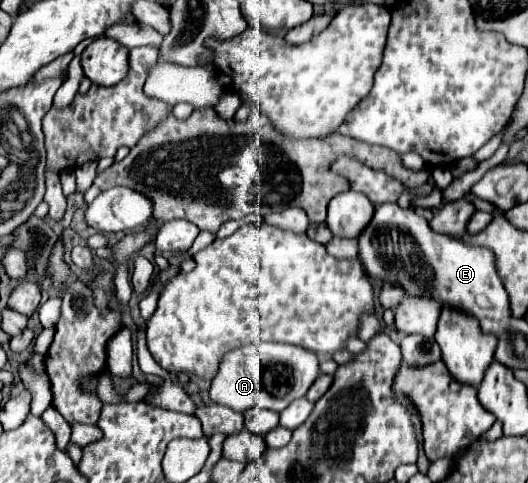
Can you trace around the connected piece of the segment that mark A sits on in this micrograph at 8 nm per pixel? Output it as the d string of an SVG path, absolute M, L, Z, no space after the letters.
M282 343L246 345L228 351L222 357L218 373L210 387L210 397L214 403L226 405L240 413L252 407L282 411L294 399L306 395L318 373L320 373L318 357L312 351L302 351L302 347L282 345Z

